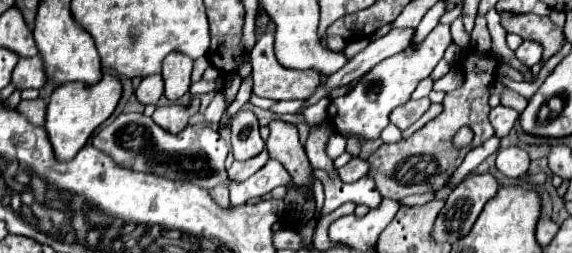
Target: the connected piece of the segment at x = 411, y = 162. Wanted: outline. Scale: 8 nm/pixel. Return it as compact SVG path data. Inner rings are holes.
M468 48L460 54L458 60L460 70L464 70L464 86L448 92L444 98L444 110L414 132L410 138L400 140L396 144L382 144L370 158L370 170L368 178L376 182L376 188L380 190L382 198L394 198L402 200L408 194L422 194L428 190L440 190L446 180L454 174L454 170L460 166L464 156L484 144L488 138L494 136L492 124L488 122L488 86L494 82L494 70L498 66L496 58L492 54L480 54L474 48ZM460 126L470 126L474 130L474 140L470 146L458 150L452 146L452 136Z

